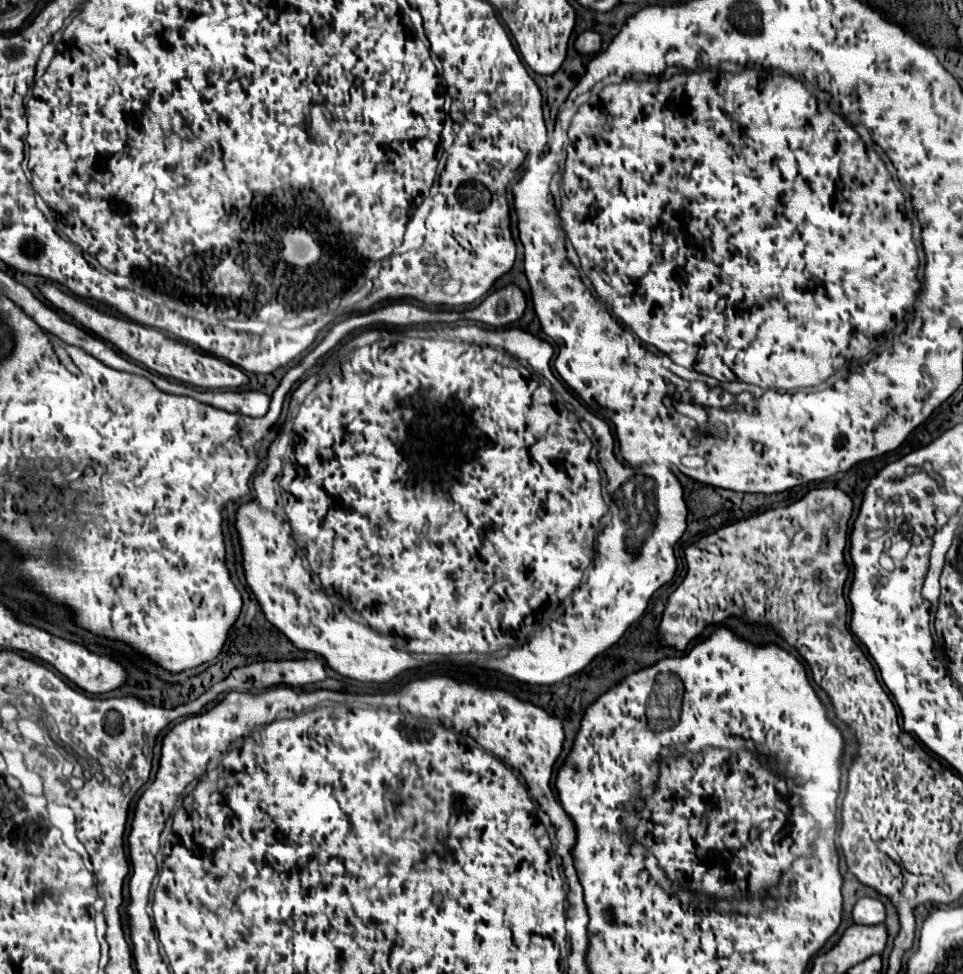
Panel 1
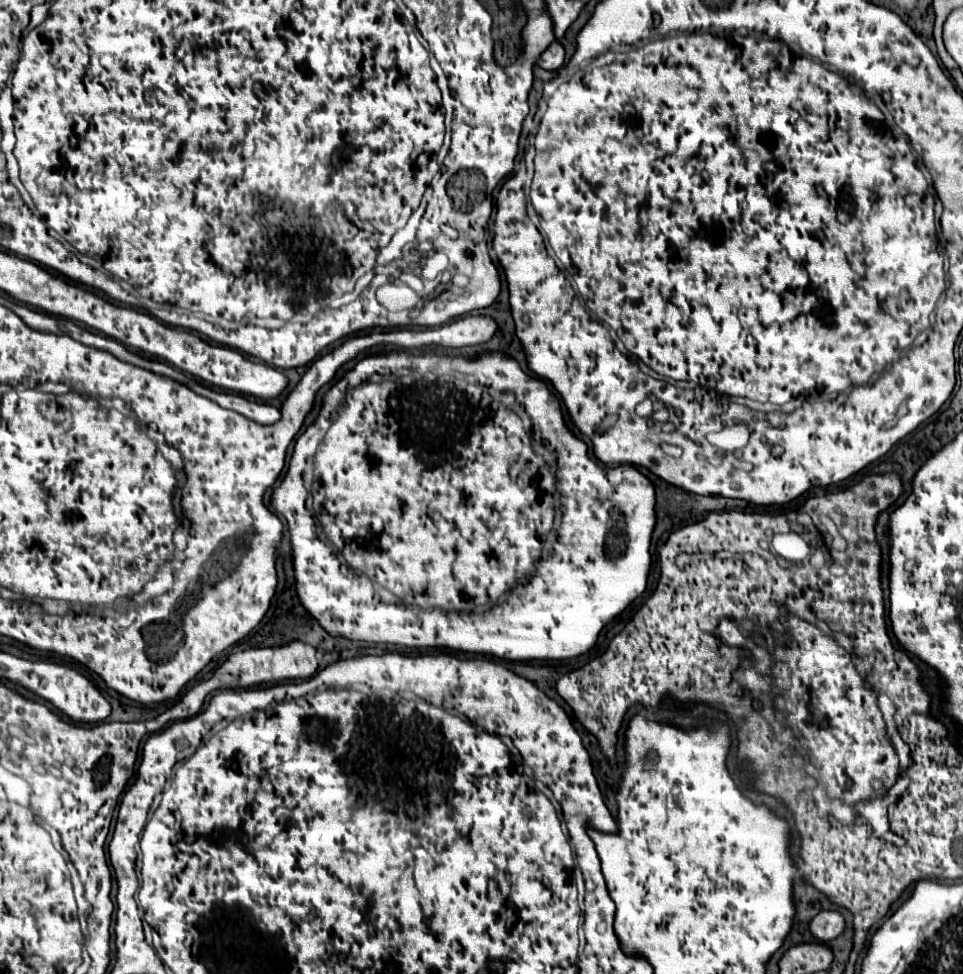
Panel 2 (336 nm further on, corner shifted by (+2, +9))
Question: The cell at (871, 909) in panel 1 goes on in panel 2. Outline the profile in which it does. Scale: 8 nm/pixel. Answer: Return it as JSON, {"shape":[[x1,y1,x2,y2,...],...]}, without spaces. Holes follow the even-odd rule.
{"shape":[[824,910,810,922,810,930,820,942,830,942,846,928,846,920,838,910]]}

